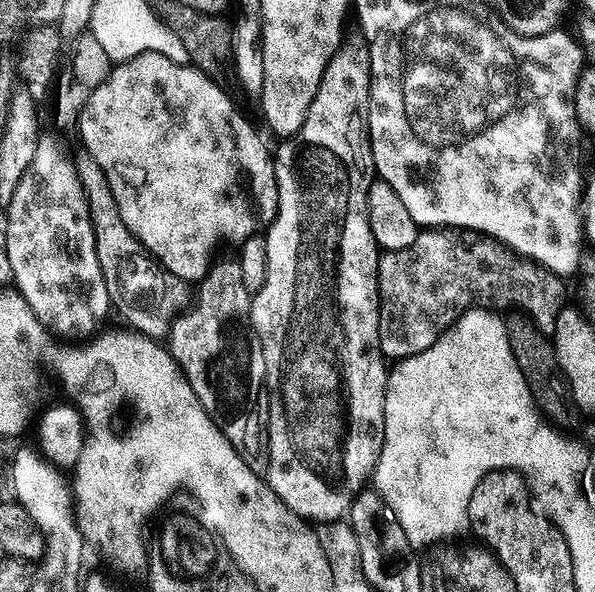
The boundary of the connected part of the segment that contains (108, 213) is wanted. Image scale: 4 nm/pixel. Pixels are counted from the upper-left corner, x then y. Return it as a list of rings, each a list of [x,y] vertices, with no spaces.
[[[85,153],[79,155],[76,172],[81,180],[87,207],[90,210],[92,229],[95,233],[96,257],[99,258],[100,269],[103,271],[104,281],[107,283],[111,308],[116,311],[118,309],[119,313],[135,327],[133,330],[138,335],[147,335],[148,338],[155,341],[165,340],[170,334],[170,326],[186,310],[188,300],[192,295],[191,288],[185,279],[176,277],[171,271],[165,271],[161,263],[144,250],[142,242],[130,232],[128,225],[124,225],[124,221],[118,212],[116,197],[112,197],[112,189],[104,177],[100,165],[96,165],[96,161]]]

